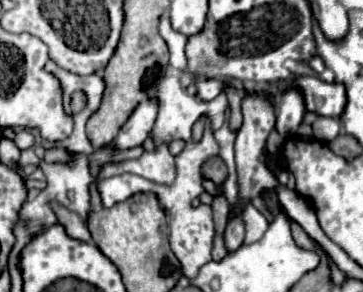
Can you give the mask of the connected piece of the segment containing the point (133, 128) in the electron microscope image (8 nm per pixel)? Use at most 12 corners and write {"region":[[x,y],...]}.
{"region":[[150,95],[120,129],[118,149],[142,145],[158,115],[158,99]]}

